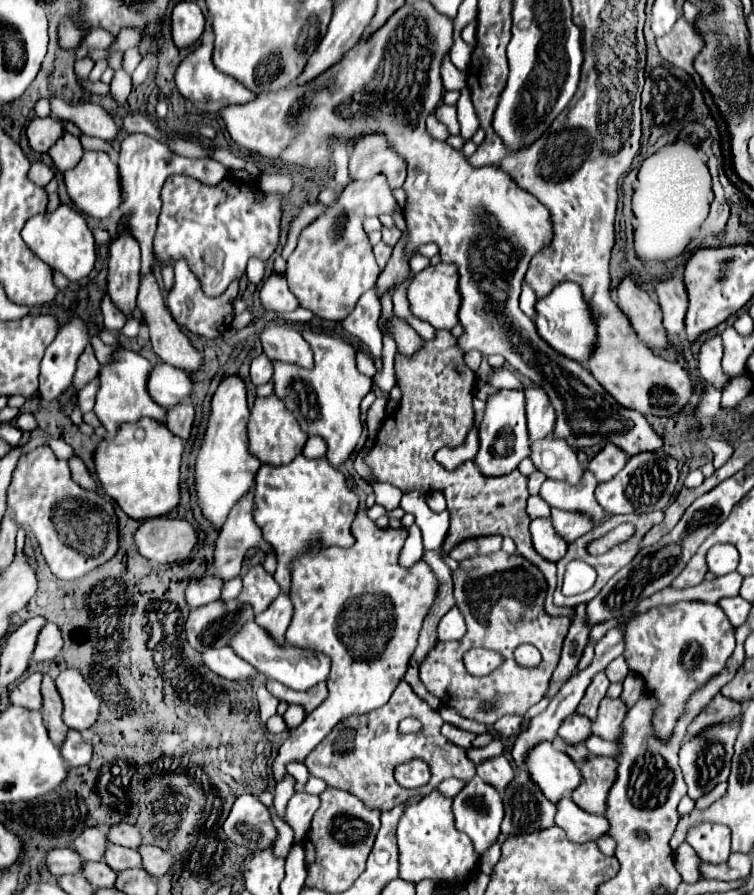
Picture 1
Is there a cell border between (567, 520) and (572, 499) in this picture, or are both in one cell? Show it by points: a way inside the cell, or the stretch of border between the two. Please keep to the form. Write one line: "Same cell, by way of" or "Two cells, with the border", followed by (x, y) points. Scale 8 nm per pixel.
Two cells, with the border (551, 507), (558, 507), (558, 510), (576, 511), (582, 514), (587, 514), (588, 518), (591, 518), (592, 522), (594, 522), (594, 526)

